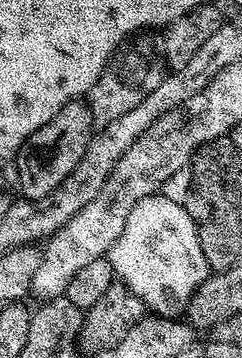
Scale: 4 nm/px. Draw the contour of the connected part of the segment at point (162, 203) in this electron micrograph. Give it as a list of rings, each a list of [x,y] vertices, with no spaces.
[[[154,194],[135,202],[131,214],[127,214],[127,226],[123,226],[123,234],[115,238],[115,246],[109,248],[107,259],[113,267],[114,277],[131,289],[150,313],[158,316],[176,317],[184,313],[195,290],[211,274],[197,237],[197,223],[189,217],[188,207],[181,205],[180,208],[175,201],[168,200],[165,194]]]

